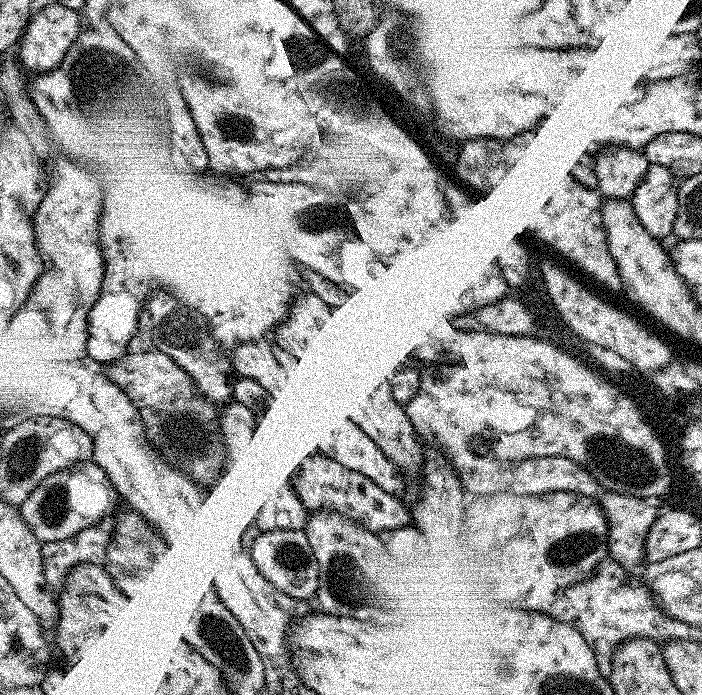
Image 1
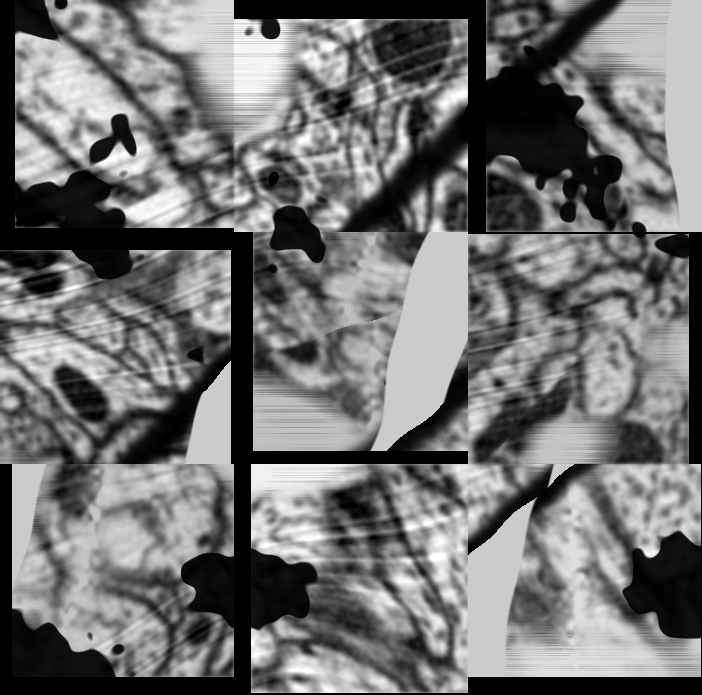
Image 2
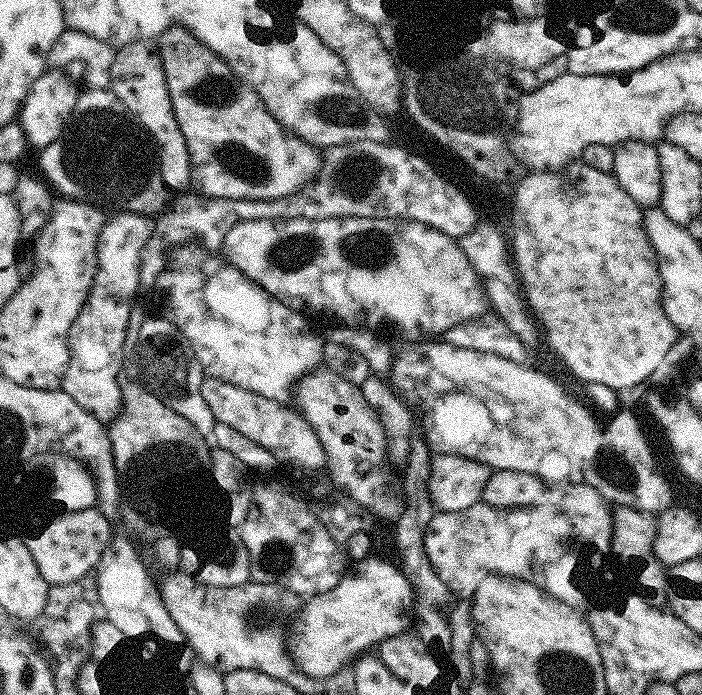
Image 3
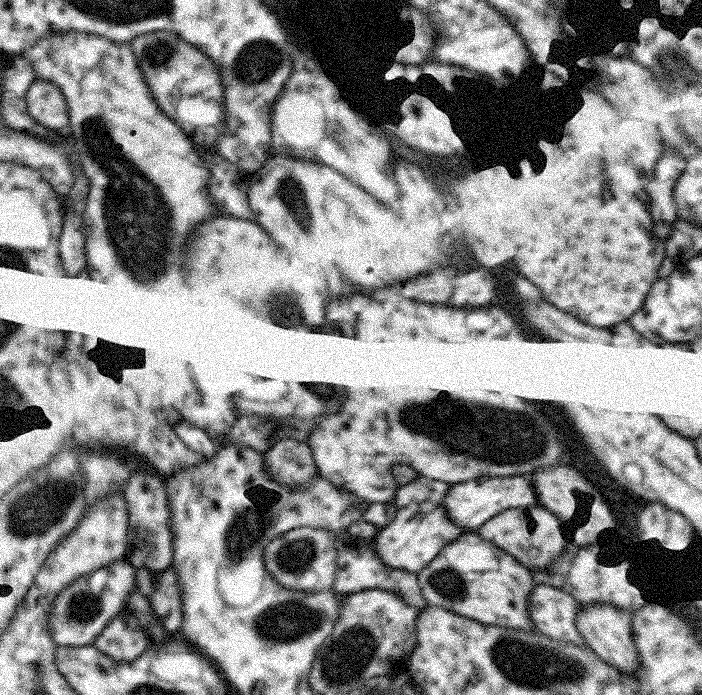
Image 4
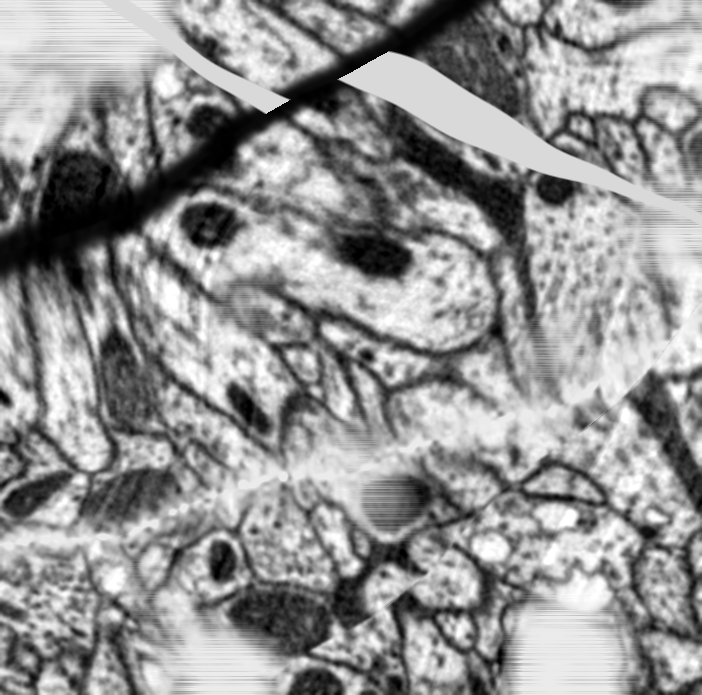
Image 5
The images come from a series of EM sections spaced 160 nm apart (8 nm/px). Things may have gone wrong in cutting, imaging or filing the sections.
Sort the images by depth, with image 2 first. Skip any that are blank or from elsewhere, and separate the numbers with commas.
2, 5, 3, 1, 4

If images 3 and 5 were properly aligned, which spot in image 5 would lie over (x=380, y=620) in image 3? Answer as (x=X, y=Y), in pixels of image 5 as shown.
(x=426, y=598)

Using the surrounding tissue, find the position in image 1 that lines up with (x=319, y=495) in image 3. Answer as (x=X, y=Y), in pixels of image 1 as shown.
(x=378, y=517)

